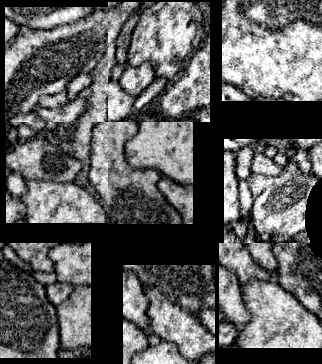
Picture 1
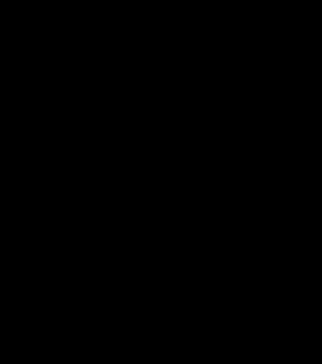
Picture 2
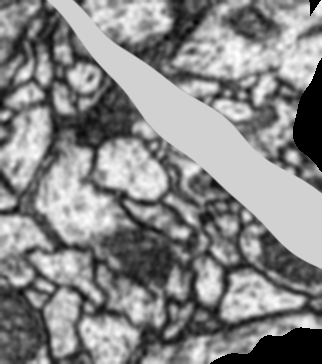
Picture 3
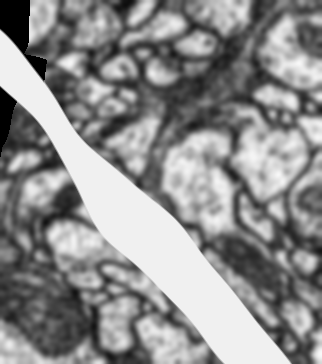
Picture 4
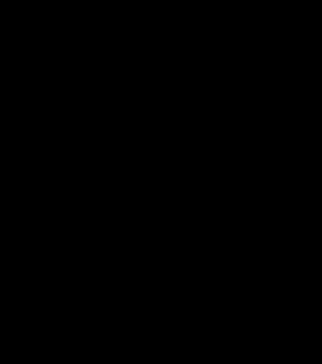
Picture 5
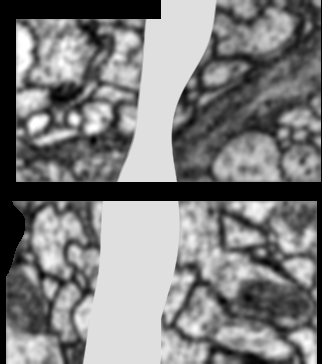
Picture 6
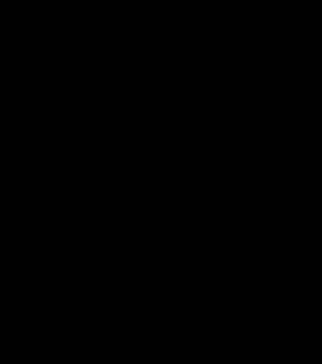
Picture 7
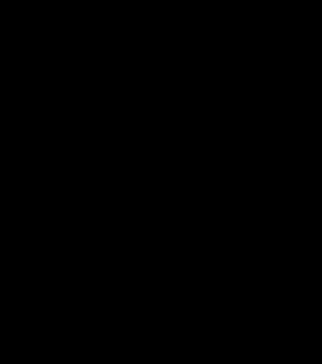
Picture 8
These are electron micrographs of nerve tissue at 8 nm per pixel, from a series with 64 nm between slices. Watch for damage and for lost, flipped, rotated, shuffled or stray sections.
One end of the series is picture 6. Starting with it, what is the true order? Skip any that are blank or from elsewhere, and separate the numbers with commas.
6, 4, 3, 1

